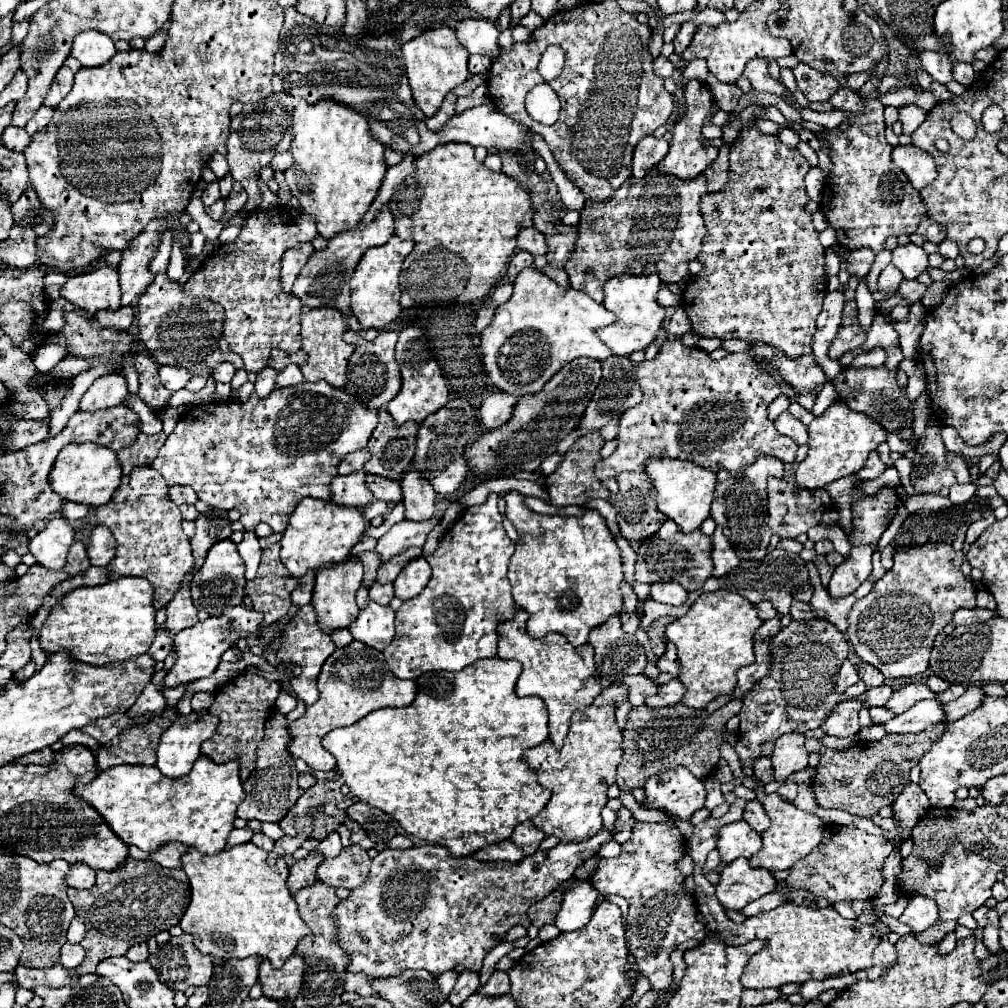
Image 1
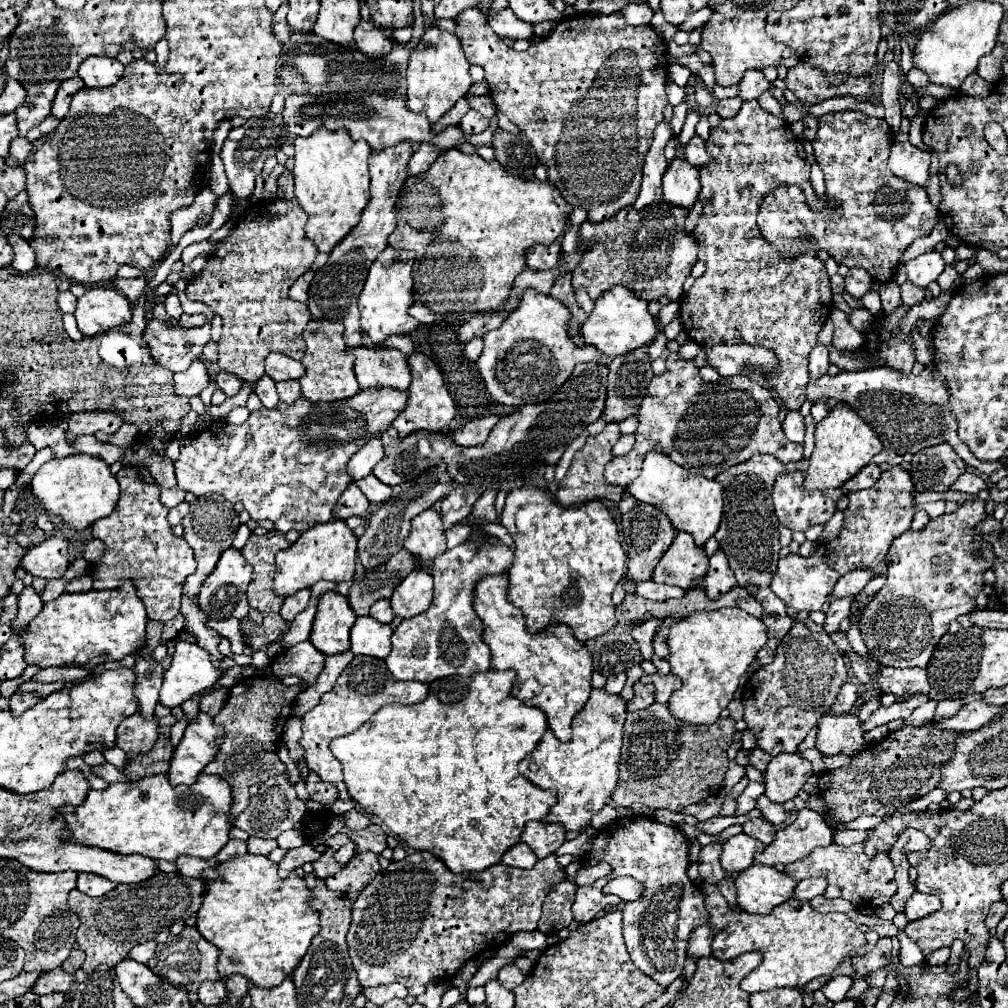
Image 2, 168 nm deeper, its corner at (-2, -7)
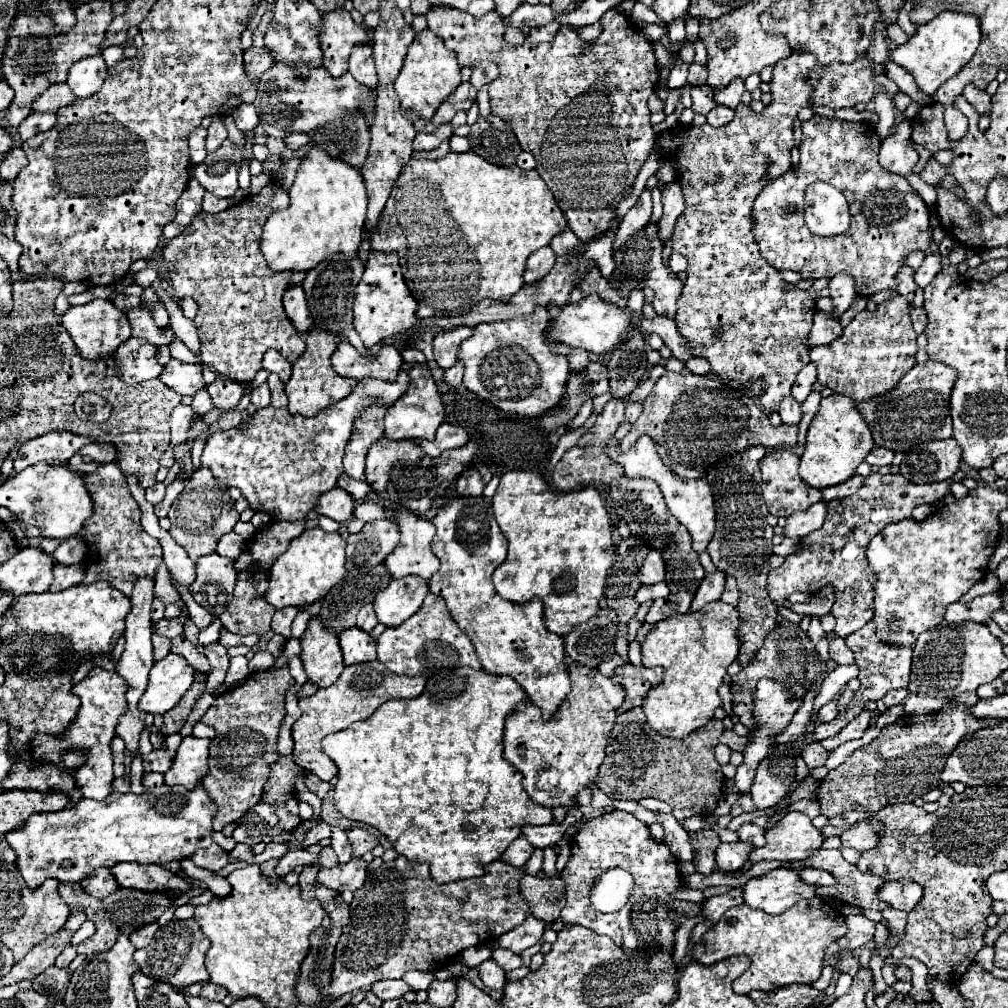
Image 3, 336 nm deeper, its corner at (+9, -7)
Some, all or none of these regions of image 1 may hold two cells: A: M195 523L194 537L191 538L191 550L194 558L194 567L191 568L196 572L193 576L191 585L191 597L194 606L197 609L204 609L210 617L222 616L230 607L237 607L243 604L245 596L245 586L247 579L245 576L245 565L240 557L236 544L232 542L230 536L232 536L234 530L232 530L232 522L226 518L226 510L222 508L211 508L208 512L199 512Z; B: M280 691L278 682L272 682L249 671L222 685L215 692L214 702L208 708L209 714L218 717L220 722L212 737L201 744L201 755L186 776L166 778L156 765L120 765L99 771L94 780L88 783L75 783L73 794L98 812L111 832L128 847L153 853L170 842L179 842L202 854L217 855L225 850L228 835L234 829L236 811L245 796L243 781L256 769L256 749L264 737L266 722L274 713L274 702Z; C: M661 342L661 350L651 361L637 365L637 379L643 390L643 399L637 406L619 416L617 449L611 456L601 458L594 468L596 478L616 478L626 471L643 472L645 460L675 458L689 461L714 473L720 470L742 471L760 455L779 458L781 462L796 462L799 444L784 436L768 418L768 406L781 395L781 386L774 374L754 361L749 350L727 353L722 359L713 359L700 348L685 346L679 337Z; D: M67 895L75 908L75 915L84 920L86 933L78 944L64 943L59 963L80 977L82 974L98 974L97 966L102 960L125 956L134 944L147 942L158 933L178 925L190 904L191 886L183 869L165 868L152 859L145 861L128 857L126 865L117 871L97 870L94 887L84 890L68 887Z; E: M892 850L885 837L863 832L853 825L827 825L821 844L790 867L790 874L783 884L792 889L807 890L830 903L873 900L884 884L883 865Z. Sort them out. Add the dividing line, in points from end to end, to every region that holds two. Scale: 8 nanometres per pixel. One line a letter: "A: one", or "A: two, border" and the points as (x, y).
A: two, border (228, 539), (218, 541), (206, 553), (203, 563), (196, 573)
B: two, border (201, 755), (205, 755), (216, 763), (234, 759), (239, 765), (238, 773), (242, 781)
C: one
D: two, border (78, 943), (84, 951), (84, 957), (74, 968), (74, 971)
E: one

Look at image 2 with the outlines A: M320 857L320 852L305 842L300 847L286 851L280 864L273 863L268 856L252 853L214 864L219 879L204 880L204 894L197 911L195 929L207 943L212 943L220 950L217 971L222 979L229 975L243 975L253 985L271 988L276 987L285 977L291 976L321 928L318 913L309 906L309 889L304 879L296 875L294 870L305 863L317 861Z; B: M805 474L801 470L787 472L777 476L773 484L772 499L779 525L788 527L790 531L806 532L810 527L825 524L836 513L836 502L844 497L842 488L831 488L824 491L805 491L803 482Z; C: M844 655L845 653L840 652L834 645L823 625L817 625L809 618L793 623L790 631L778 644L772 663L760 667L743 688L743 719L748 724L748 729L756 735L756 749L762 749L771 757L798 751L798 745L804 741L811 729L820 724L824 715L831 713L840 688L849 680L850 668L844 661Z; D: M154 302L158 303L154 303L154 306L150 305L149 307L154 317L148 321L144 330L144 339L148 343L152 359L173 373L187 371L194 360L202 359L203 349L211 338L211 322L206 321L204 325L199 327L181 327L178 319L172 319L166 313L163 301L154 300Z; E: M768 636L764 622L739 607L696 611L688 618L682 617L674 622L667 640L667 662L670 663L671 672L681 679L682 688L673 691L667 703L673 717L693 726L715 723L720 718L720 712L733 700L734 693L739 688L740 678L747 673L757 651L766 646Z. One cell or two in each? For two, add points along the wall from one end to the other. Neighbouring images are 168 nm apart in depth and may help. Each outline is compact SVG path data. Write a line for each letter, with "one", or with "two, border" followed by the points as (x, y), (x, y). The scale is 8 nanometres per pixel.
A: two, border (279, 864), (277, 873), (281, 877), (286, 876), (293, 870)
B: one
C: one
D: one
E: one

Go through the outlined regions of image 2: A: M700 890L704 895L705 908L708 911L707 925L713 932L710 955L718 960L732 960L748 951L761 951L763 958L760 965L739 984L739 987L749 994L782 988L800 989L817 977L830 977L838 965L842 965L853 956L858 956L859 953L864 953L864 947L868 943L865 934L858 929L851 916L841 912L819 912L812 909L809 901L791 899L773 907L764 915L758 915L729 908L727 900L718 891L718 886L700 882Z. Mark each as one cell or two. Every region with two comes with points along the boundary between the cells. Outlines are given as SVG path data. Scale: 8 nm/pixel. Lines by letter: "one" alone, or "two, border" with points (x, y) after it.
A: one

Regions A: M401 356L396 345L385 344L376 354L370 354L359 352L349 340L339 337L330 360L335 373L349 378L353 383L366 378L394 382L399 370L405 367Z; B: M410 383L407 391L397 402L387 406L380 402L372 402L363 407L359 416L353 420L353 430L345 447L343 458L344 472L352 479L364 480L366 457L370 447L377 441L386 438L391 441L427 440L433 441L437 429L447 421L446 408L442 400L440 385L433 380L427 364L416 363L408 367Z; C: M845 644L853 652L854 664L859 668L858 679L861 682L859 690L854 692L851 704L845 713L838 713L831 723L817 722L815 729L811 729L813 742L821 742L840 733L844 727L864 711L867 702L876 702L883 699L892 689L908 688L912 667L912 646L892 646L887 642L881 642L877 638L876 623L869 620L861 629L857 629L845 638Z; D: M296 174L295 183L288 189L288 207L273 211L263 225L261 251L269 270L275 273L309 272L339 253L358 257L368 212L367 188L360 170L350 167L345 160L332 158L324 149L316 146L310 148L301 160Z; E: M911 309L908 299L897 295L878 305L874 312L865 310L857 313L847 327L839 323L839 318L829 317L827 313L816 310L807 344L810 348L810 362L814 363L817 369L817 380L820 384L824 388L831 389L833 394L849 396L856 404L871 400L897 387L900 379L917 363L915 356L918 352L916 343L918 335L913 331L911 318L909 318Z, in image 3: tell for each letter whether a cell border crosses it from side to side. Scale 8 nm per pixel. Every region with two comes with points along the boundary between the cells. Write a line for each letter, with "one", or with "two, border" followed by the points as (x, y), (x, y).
A: one
B: two, border (388, 406), (383, 418), (385, 437)
C: one
D: one
E: two, border (844, 327), (841, 334), (829, 344), (821, 344), (810, 348)

